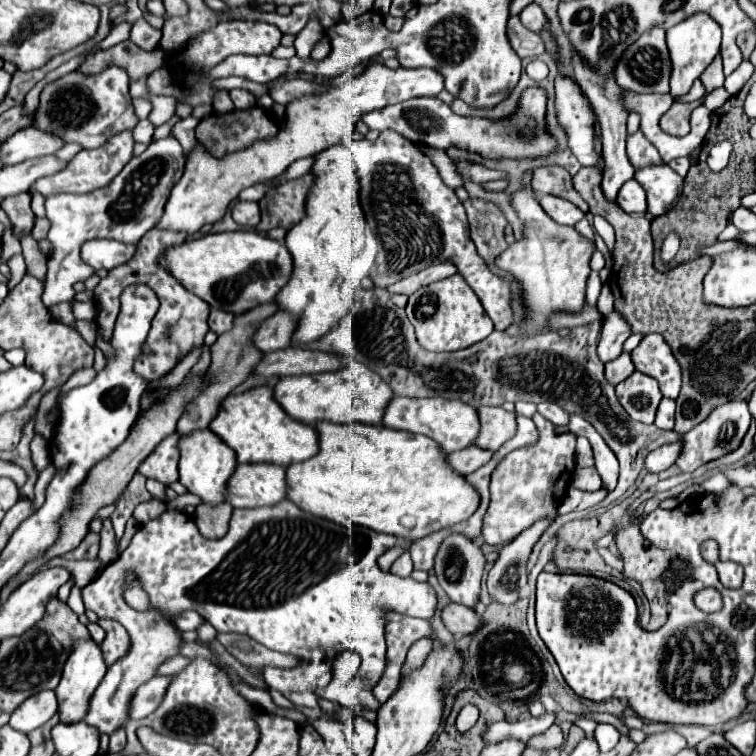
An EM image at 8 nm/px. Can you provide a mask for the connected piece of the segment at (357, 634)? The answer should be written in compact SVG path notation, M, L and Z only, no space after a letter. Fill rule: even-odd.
M291 500L257 510L233 510L229 532L221 540L203 538L193 518L185 512L167 510L159 518L149 520L135 532L131 544L121 552L119 560L105 566L103 572L99 572L99 576L81 590L87 610L93 610L97 616L103 618L119 620L131 636L129 652L113 666L109 666L103 682L89 700L89 710L83 722L95 726L99 732L105 734L111 734L125 724L133 692L143 682L155 676L155 668L163 660L179 652L179 630L171 624L171 616L183 610L199 612L207 622L211 622L217 632L247 634L263 646L281 654L291 654L299 660L315 660L317 656L325 658L329 656L329 652L333 652L331 656L339 656L347 648L357 650L361 656L361 668L355 676L355 686L363 690L373 690L381 680L387 664L383 638L385 610L397 610L397 613L429 620L437 606L437 596L429 582L399 578L379 568L377 558L393 544L395 536L375 534L373 530L361 526L347 528L341 524L333 524L301 510ZM129 568L135 570L135 574L141 578L151 598L153 608L149 612L137 612L129 608L123 600L123 572Z

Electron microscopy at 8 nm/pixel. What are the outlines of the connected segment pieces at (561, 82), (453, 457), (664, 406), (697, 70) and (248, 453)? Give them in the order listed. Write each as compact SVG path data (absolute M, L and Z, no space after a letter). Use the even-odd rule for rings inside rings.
M559 74L559 76L555 78L555 114L557 114L557 122L559 122L559 126L561 126L561 128L565 130L565 134L567 134L569 150L577 156L577 160L579 160L583 166L595 166L595 164L599 164L599 162L601 162L601 166L603 166L603 160L597 160L597 152L593 150L595 116L593 116L593 112L591 112L591 108L589 108L587 100L585 100L585 96L583 96L581 88L579 88L579 86L577 86L577 82L575 82L571 76L567 76L567 74Z
M469 446L461 452L453 452L449 454L449 464L459 472L459 474L471 474L473 470L485 466L485 462L489 462L489 458L493 456L493 452L489 450L481 450L479 446Z
M663 398L661 404L659 404L659 408L657 408L655 426L663 428L663 430L671 430L673 428L673 420L675 420L675 400Z
M705 12L693 14L667 30L667 46L669 46L671 62L673 62L673 74L671 74L671 96L673 98L681 98L691 90L693 80L699 78L701 72L717 56L719 44L721 44L721 28Z
M257 386L237 396L227 396L221 402L217 418L211 422L213 430L229 448L235 450L239 464L269 462L277 466L289 466L295 462L305 462L319 452L319 434L313 426L301 424L279 406L269 386Z

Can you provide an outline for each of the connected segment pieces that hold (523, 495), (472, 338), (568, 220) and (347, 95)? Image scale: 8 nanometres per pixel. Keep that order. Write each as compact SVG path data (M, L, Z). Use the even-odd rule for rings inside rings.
M539 414L533 416L539 428L539 442L503 458L491 474L491 504L483 520L483 540L487 544L503 546L529 528L543 516L557 514L557 504L567 492L569 480L575 470L575 440L571 432L553 434L553 424Z
M459 274L443 278L441 282L433 282L411 294L405 310L409 322L415 326L419 344L429 352L453 352L469 348L471 344L487 338L493 330L493 322L485 314L479 298Z
M543 194L539 202L541 202L543 210L559 224L575 226L583 218L583 212L577 210L577 206L573 206L573 202L565 202L565 198L553 198L553 194Z
M383 62L373 64L361 76L341 84L335 90L329 90L321 96L303 96L287 106L287 128L279 132L269 142L255 142L247 150L229 154L225 158L213 158L201 142L187 154L187 164L181 180L173 186L167 200L161 222L157 230L177 230L185 234L195 234L201 226L213 224L223 218L231 200L239 192L257 182L271 180L287 170L287 166L299 158L313 156L341 138L349 136L355 130L355 124L361 120L361 114L375 108L385 108L417 96L437 96L443 90L441 74L433 68L387 68Z

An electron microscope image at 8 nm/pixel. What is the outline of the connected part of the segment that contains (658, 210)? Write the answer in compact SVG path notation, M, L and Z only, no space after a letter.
M667 164L641 168L637 170L635 178L647 192L647 212L651 216L657 218L677 204L683 188L683 178Z

